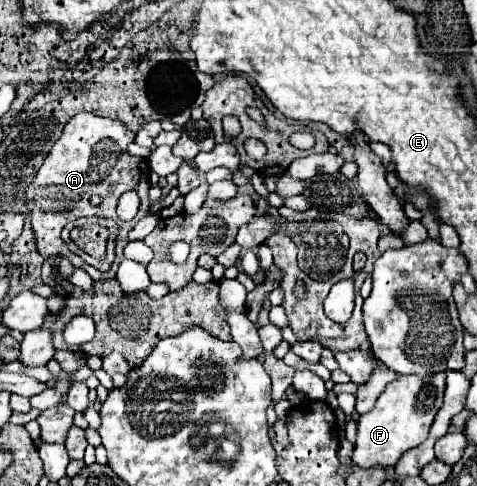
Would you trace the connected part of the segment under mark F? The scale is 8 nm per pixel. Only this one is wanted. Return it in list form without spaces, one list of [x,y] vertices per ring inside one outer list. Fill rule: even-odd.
[[[432,372],[428,376],[398,376],[386,386],[378,396],[374,408],[360,416],[358,420],[358,438],[352,454],[352,462],[362,468],[370,464],[380,464],[384,468],[394,466],[404,452],[422,444],[428,436],[432,420],[442,406],[446,390],[446,372]]]

